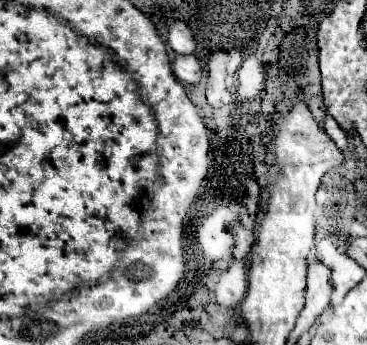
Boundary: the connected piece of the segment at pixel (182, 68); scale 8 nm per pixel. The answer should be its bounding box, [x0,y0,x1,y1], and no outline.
[172,54,202,84]

